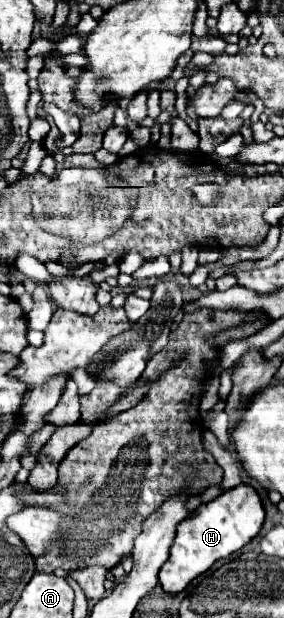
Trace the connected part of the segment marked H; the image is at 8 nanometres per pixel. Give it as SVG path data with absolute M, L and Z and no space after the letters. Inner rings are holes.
M240 484L222 492L218 498L200 504L188 518L178 524L178 532L174 544L170 548L170 556L160 568L160 584L166 592L178 594L182 592L196 576L204 574L216 560L230 556L248 544L262 528L264 508L260 496L252 486Z

